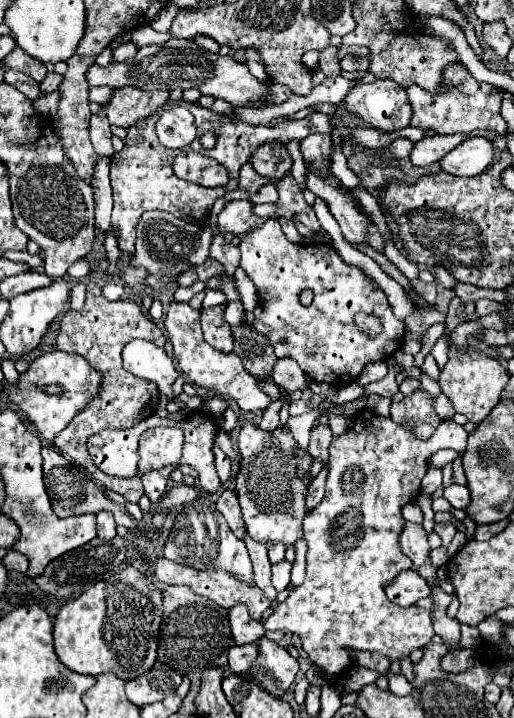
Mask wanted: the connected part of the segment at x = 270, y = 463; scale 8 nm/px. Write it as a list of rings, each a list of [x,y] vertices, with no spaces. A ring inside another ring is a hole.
[[[245,423],[237,437],[237,449],[241,453],[241,467],[235,481],[239,495],[243,521],[247,525],[249,537],[259,543],[281,541],[293,545],[303,537],[301,521],[307,515],[305,493],[307,493],[307,471],[313,457],[305,451],[299,451],[293,435],[285,429],[275,433],[265,433],[259,427]]]

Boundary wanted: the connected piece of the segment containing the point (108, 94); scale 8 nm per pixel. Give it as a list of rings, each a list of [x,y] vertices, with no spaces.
[[[91,87],[91,91],[89,91],[89,101],[95,101],[103,107],[109,103],[111,97],[113,97],[113,91],[109,87]]]

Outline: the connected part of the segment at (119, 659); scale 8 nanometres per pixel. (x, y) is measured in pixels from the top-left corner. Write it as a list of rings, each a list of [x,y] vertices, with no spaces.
[[[127,567],[113,575],[113,579],[95,583],[59,609],[53,619],[55,655],[75,673],[93,677],[113,673],[123,681],[135,679],[157,659],[161,615],[161,589],[141,571]]]

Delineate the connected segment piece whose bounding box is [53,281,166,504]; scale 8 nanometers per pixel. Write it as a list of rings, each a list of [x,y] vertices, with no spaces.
[[[89,281],[85,307],[81,311],[69,309],[63,315],[55,349],[65,351],[65,353],[77,353],[87,363],[91,363],[91,367],[95,371],[99,371],[99,375],[101,375],[101,391],[97,391],[97,397],[93,397],[91,403],[73,417],[73,421],[53,439],[53,443],[63,455],[67,455],[67,457],[75,459],[79,465],[83,465],[99,485],[112,489],[122,495],[129,503],[137,504],[144,495],[140,477],[117,478],[101,473],[91,463],[91,457],[87,455],[87,449],[85,449],[87,439],[91,435],[95,435],[97,431],[101,431],[101,429],[129,429],[129,427],[137,425],[141,419],[153,415],[157,409],[157,401],[159,401],[157,385],[151,381],[133,377],[121,365],[121,349],[133,339],[149,340],[159,346],[164,346],[166,343],[163,331],[143,313],[141,305],[137,305],[135,301],[125,301],[125,299],[111,303],[103,297],[99,283]]]

